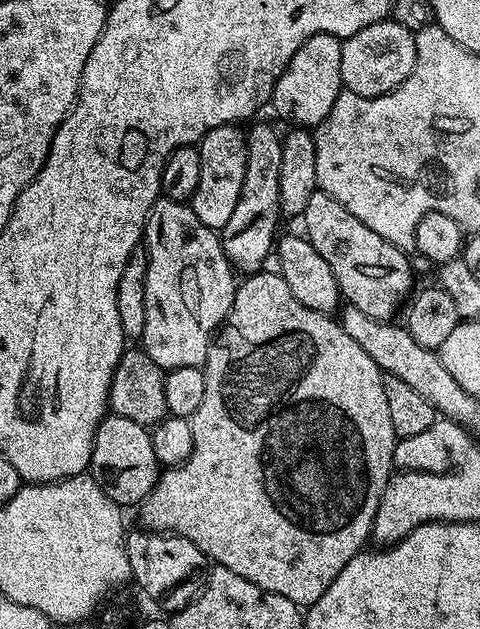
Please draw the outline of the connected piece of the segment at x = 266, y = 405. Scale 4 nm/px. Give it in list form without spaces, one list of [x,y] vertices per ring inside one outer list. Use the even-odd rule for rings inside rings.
[[[260,271],[250,274],[246,279],[238,282],[231,310],[227,312],[227,320],[216,332],[211,342],[211,350],[207,352],[207,363],[202,366],[205,375],[205,399],[201,399],[201,407],[197,407],[195,414],[189,418],[193,427],[193,451],[184,465],[172,465],[160,472],[159,481],[153,487],[153,491],[138,506],[137,512],[139,512],[140,519],[143,520],[140,521],[142,528],[150,529],[156,533],[176,533],[179,537],[189,539],[204,553],[208,562],[221,567],[229,567],[229,571],[241,575],[241,579],[249,579],[249,583],[257,583],[257,587],[261,587],[265,591],[285,595],[285,599],[289,599],[294,605],[309,607],[313,603],[317,603],[317,599],[321,599],[321,595],[325,595],[325,591],[329,591],[333,579],[337,579],[337,575],[341,575],[341,571],[347,566],[349,559],[353,559],[359,553],[364,552],[366,545],[363,544],[372,540],[371,528],[377,515],[377,507],[381,503],[381,495],[385,495],[385,487],[392,475],[391,464],[393,463],[397,438],[393,431],[393,419],[389,419],[389,402],[385,400],[385,383],[383,382],[385,374],[383,370],[377,367],[377,363],[373,363],[373,359],[369,359],[369,355],[365,355],[365,350],[354,339],[349,339],[349,335],[345,335],[345,331],[334,316],[313,311],[309,307],[305,307],[305,303],[297,303],[297,295],[293,295],[293,291],[289,291],[285,279],[278,272],[267,272]]]

